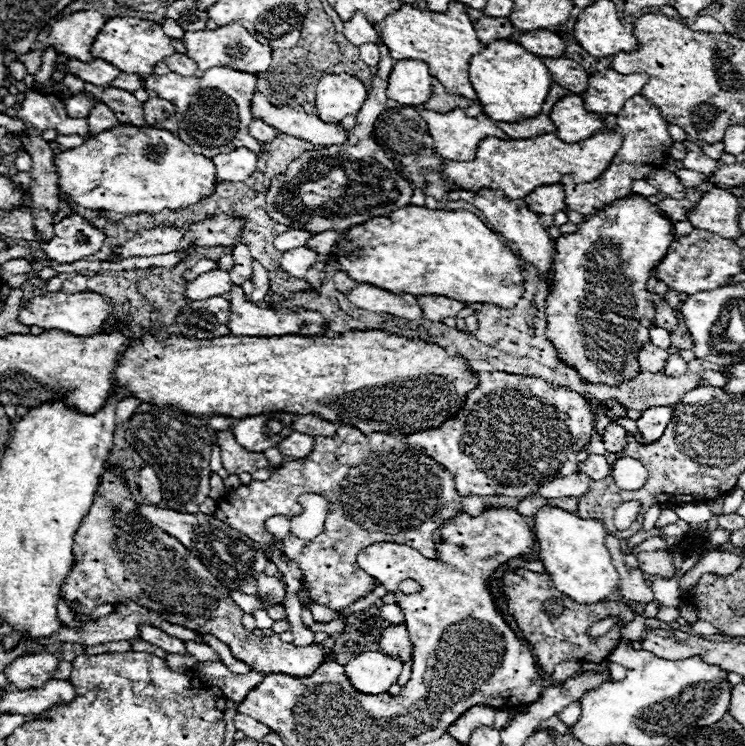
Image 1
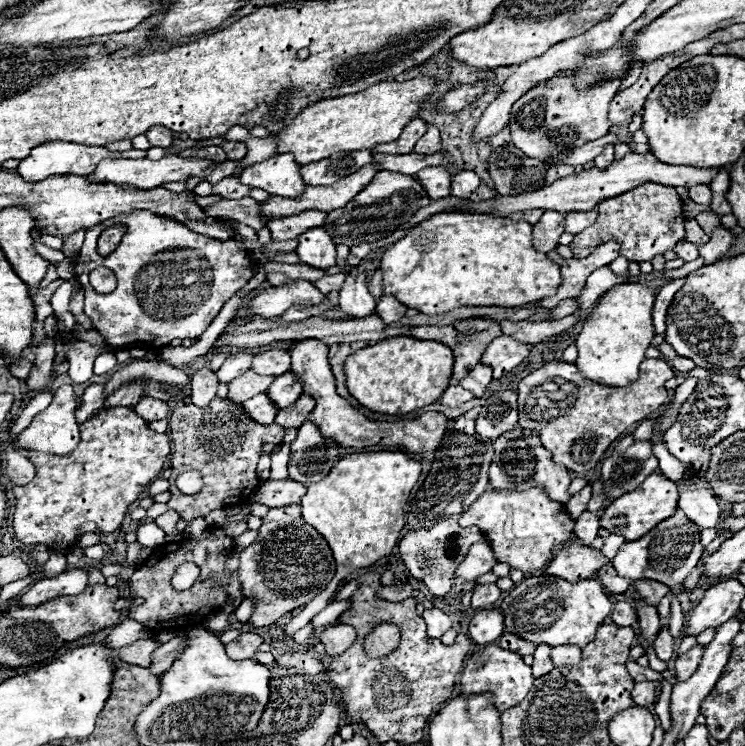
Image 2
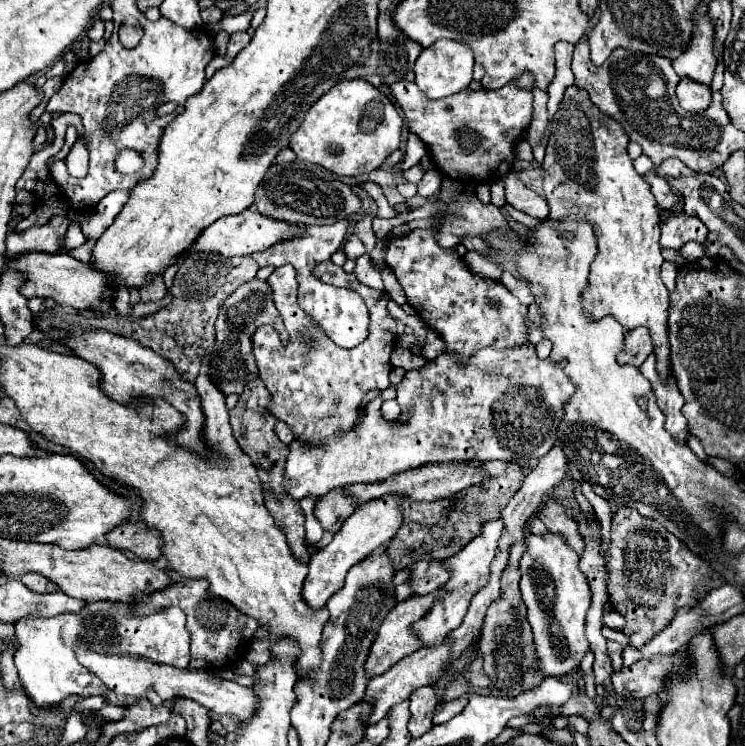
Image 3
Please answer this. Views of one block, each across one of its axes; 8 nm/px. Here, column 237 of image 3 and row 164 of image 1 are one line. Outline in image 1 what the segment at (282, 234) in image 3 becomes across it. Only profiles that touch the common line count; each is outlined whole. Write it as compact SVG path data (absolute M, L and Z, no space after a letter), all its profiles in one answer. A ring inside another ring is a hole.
M236 148L228 154L214 156L212 162L218 182L244 182L254 174L258 156L248 148Z

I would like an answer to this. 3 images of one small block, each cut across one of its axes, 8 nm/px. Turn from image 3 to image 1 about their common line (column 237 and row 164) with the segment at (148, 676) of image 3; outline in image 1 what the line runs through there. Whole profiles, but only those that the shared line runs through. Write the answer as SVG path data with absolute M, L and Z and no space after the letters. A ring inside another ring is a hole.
M688 152L688 154L684 156L682 164L684 164L686 170L694 170L694 172L700 172L700 174L710 176L710 174L716 170L718 160L712 160L710 156L706 156L706 154L702 154L702 152Z

